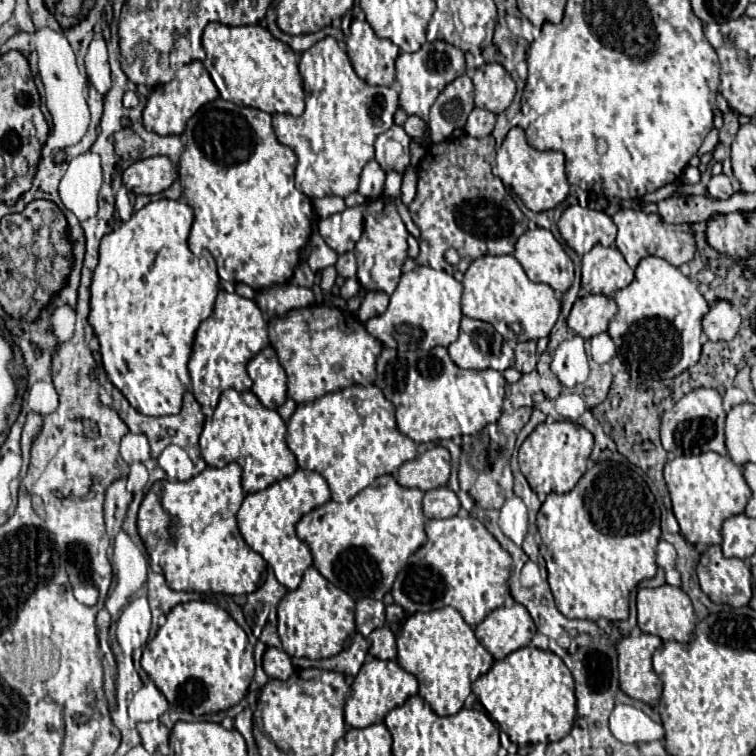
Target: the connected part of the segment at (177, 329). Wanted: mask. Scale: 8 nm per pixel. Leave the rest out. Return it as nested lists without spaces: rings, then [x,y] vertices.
[[[159,199],[147,203],[143,209],[133,213],[127,223],[101,239],[99,265],[93,271],[89,323],[101,343],[107,377],[125,395],[131,407],[153,417],[175,415],[181,411],[183,393],[191,383],[187,361],[191,357],[195,331],[199,323],[211,315],[219,291],[219,275],[213,255],[203,251],[195,257],[189,251],[187,237],[191,223],[193,209],[183,201]]]

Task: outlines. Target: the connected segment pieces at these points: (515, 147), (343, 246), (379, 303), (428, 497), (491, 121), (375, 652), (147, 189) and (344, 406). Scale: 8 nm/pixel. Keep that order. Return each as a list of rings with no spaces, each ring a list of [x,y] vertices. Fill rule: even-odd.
[[[513,127],[497,149],[496,165],[493,173],[501,177],[501,181],[513,189],[513,193],[525,203],[531,211],[549,211],[559,205],[567,193],[569,183],[565,177],[565,157],[559,151],[537,151],[525,141],[525,133],[521,127]]]
[[[365,201],[363,205],[357,205],[357,207],[347,207],[343,213],[335,214],[330,217],[319,220],[318,229],[321,233],[321,237],[327,241],[327,245],[337,251],[339,255],[341,253],[347,253],[347,251],[353,251],[353,243],[359,241],[361,233],[363,233],[363,217],[365,217],[365,205],[369,201]]]
[[[369,291],[367,297],[363,299],[359,311],[357,311],[357,317],[361,321],[367,321],[375,315],[381,315],[389,305],[389,295],[387,293],[381,293],[381,291]]]
[[[449,487],[441,489],[431,489],[423,497],[423,513],[429,519],[445,519],[445,517],[455,517],[459,511],[461,503],[457,495]]]
[[[475,107],[471,111],[471,115],[469,115],[469,119],[467,119],[465,133],[471,135],[471,137],[481,139],[481,137],[491,135],[493,127],[495,127],[495,115],[491,111],[487,111],[487,109],[477,109]]]
[[[381,627],[375,629],[369,635],[371,647],[369,647],[369,655],[383,659],[383,661],[393,661],[397,657],[397,647],[395,647],[395,635],[391,633],[389,627]]]
[[[169,157],[139,159],[123,171],[123,185],[135,195],[161,193],[163,189],[171,187],[175,179],[177,169],[169,161]]]
[[[353,385],[337,393],[327,393],[313,403],[299,405],[287,423],[287,445],[301,469],[317,471],[325,477],[333,501],[349,501],[377,477],[395,473],[405,461],[411,461],[417,455],[417,445],[409,437],[399,433],[395,423],[395,407],[383,397],[377,385]]]

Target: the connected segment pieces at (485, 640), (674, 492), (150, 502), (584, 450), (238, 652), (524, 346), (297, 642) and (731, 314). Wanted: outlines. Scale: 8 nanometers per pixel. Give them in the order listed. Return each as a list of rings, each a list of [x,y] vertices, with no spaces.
[[[515,603],[513,607],[499,607],[483,623],[475,627],[479,643],[495,657],[503,659],[509,653],[527,647],[537,633],[529,611]]]
[[[713,451],[675,457],[665,465],[665,481],[673,503],[673,513],[681,525],[681,535],[689,543],[719,545],[723,521],[743,513],[751,497],[751,489],[745,483],[741,467],[737,467],[729,455],[719,455]]]
[[[237,463],[221,469],[207,467],[189,481],[165,479],[153,483],[139,507],[137,531],[147,551],[161,551],[159,565],[171,589],[249,595],[259,587],[267,563],[239,533],[235,515],[243,499],[241,467]]]
[[[571,421],[541,423],[523,441],[519,449],[519,467],[535,493],[567,493],[585,473],[591,449],[593,435],[585,427]]]
[[[201,599],[175,605],[169,611],[167,621],[159,627],[153,641],[145,645],[141,667],[173,707],[181,707],[183,711],[201,717],[207,713],[225,711],[245,697],[247,687],[253,681],[255,669],[253,654],[254,646],[247,641],[245,631],[235,623],[235,619],[219,605]]]
[[[525,341],[515,347],[515,369],[521,373],[531,373],[537,365],[537,343]]]
[[[309,567],[303,573],[303,581],[295,591],[287,591],[287,595],[279,603],[279,637],[283,649],[291,657],[307,657],[307,659],[325,659],[333,657],[343,649],[345,639],[355,631],[355,601],[339,587],[329,583],[315,567]]]
[[[715,301],[703,317],[703,333],[711,341],[731,341],[741,325],[739,311],[729,301]]]

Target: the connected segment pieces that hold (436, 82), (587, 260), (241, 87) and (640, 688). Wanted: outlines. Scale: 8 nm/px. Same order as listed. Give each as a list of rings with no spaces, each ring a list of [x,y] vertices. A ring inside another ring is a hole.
[[[433,41],[425,43],[415,53],[401,53],[395,63],[395,79],[399,83],[399,105],[407,115],[417,115],[423,121],[429,121],[429,107],[437,99],[437,95],[443,91],[447,83],[451,83],[455,77],[465,73],[465,55],[461,49],[445,43],[445,41]]]
[[[595,245],[583,255],[581,287],[589,293],[613,295],[633,281],[633,269],[627,265],[617,247]]]
[[[209,23],[202,35],[202,46],[206,52],[203,64],[222,99],[239,106],[255,107],[265,113],[289,113],[289,115],[303,113],[305,93],[303,93],[303,79],[298,69],[299,55],[289,45],[277,41],[265,27],[261,25],[227,27],[223,23]]]
[[[641,633],[639,637],[625,637],[619,641],[617,645],[617,653],[619,653],[619,683],[621,683],[621,689],[623,693],[627,693],[629,697],[633,699],[639,699],[651,707],[655,707],[661,699],[661,691],[663,691],[663,683],[661,679],[657,677],[657,673],[653,671],[651,667],[651,655],[653,651],[661,645],[661,639],[655,637],[655,635],[647,635],[647,633]]]

